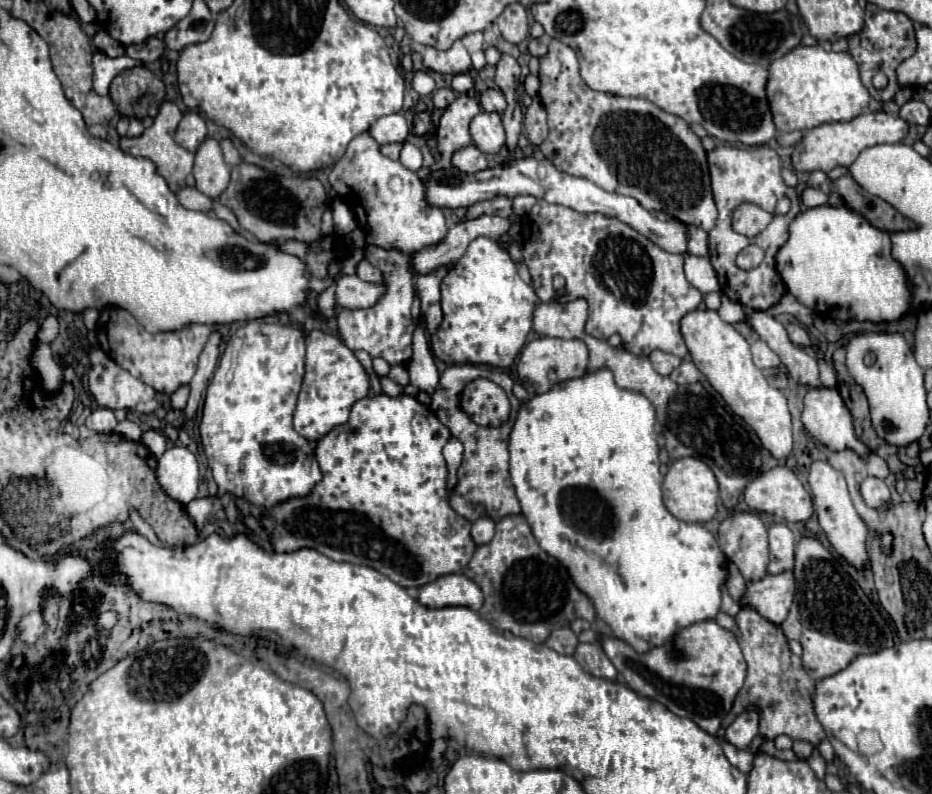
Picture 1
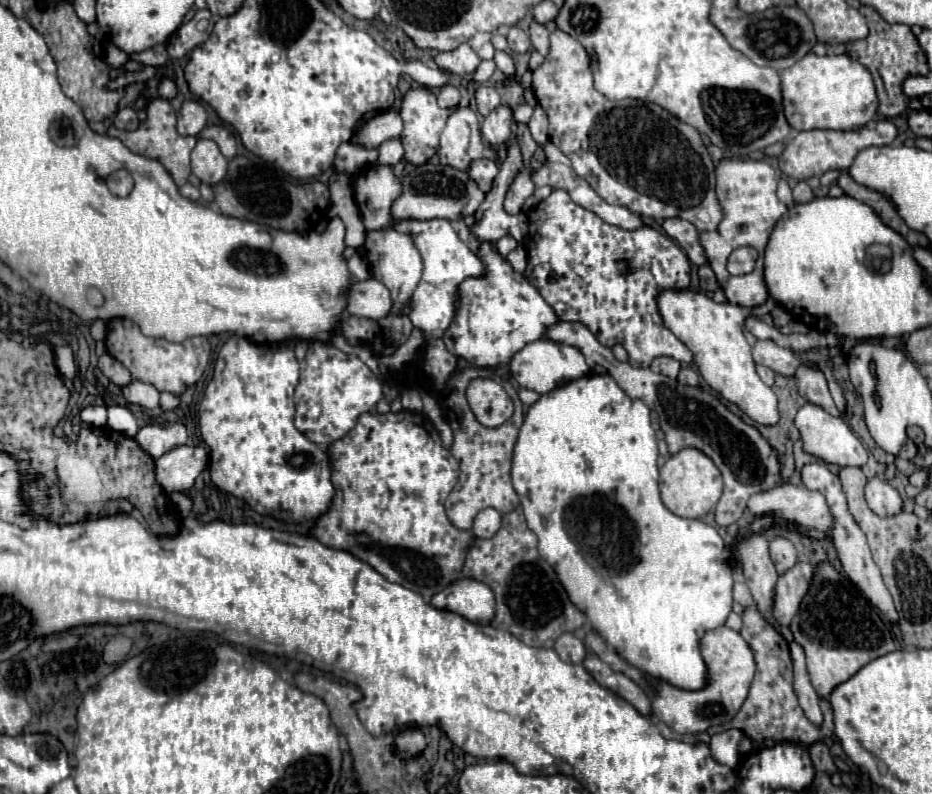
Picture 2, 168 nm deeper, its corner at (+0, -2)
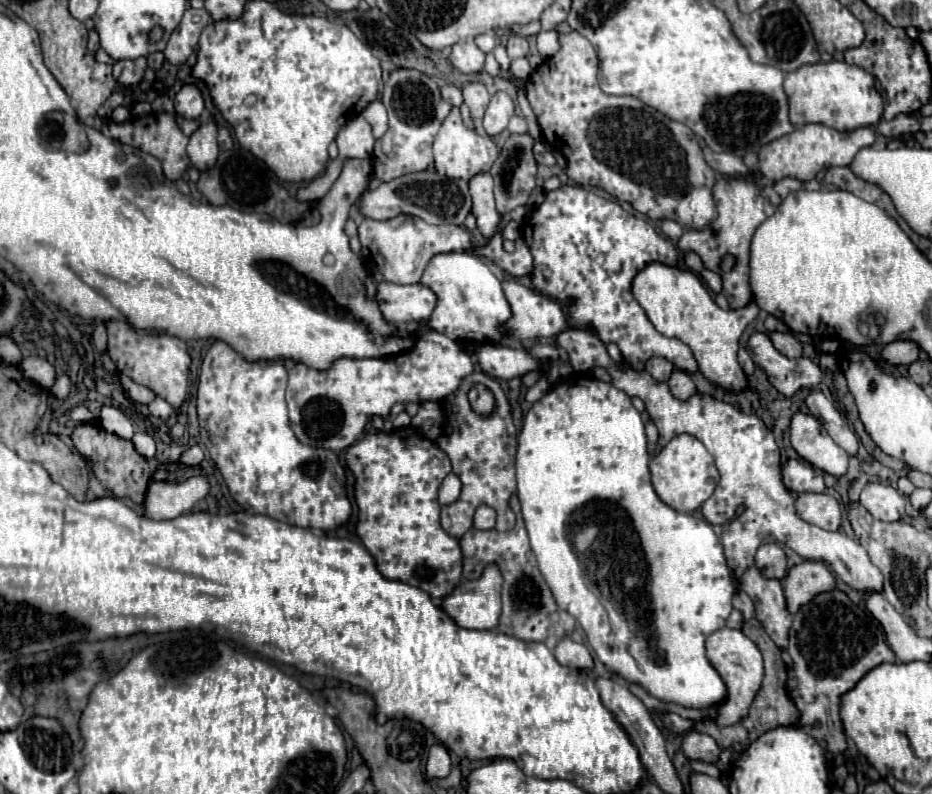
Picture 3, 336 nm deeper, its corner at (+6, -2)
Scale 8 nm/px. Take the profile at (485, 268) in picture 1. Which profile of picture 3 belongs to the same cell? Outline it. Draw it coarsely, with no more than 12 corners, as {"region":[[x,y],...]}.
{"region":[[507,276],[509,338],[553,338],[567,328],[561,306]]}

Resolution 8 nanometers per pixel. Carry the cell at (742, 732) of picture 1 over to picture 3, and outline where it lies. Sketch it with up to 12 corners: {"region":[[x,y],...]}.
{"region":[[691,730],[683,740],[687,758],[717,764],[721,746]]}

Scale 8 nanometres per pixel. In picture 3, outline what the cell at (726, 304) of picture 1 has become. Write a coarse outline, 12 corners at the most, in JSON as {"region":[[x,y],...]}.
{"region":[[771,332],[773,346],[787,358],[801,356],[801,342],[793,334]]}

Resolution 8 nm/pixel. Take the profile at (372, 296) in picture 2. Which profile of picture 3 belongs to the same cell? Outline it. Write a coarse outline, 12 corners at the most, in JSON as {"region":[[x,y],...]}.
{"region":[[377,284],[373,300],[395,326],[427,320],[435,294],[421,284]]}

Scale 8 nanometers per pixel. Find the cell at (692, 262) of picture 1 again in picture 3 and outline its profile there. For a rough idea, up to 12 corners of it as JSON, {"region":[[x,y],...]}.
{"region":[[701,270],[705,284],[717,294],[721,292],[721,276],[711,270]]}

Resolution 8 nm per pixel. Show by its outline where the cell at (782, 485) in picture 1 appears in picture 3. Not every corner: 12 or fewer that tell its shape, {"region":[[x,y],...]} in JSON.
{"region":[[805,492],[797,514],[823,530],[839,530],[841,508],[833,496]]}

